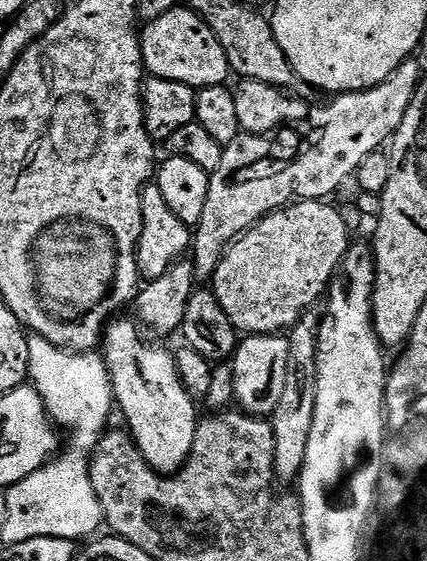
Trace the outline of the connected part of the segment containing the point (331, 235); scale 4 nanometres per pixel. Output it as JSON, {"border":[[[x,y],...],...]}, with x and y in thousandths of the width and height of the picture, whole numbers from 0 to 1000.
{"border":[[[703,358],[658,376],[637,376],[534,440],[504,481],[499,517],[553,592],[679,592],[726,556],[719,553],[768,524],[775,496],[817,439],[813,398],[801,380],[770,364]]]}

